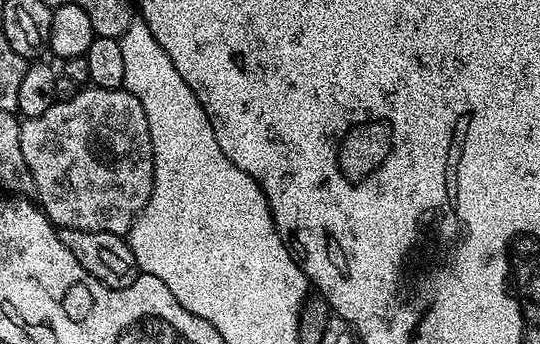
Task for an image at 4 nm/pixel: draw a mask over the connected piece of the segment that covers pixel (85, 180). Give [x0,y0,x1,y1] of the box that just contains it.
[19,88,153,235]

